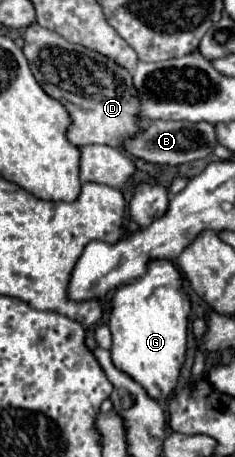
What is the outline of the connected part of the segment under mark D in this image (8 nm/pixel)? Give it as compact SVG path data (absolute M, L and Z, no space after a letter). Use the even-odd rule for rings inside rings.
M37 23L25 29L23 39L23 53L37 83L49 97L61 101L71 117L67 139L73 145L83 147L99 143L117 147L117 139L133 131L133 123L137 123L137 91L133 91L129 71L117 67L111 59L105 59L105 55L83 45L73 45L55 31L49 31Z

